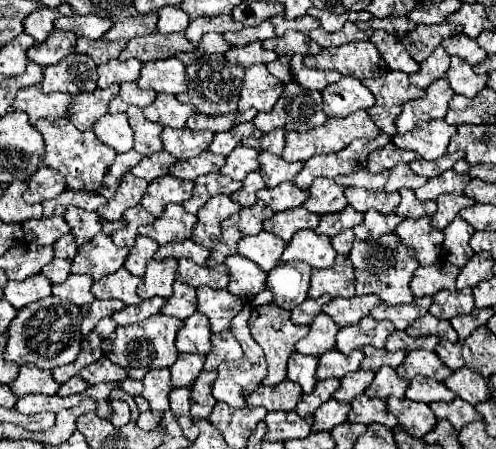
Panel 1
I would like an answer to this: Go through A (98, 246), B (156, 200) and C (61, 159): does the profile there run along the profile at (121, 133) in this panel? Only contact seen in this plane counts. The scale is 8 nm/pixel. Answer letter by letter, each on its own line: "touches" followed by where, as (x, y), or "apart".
A: apart
B: apart
C: touches (103, 143)

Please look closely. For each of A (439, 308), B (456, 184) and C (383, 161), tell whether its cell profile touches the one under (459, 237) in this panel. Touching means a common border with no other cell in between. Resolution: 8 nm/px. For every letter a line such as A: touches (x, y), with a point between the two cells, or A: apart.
A: apart
B: apart
C: apart

